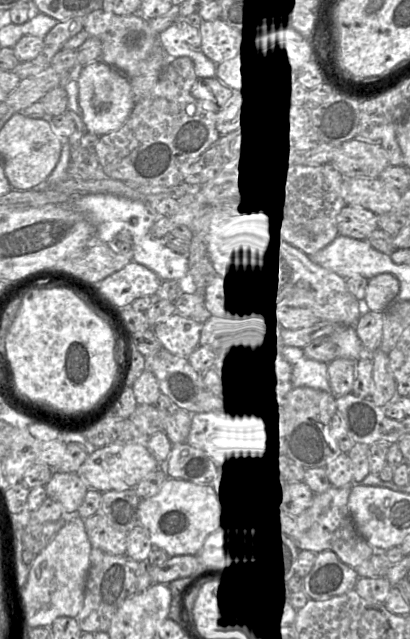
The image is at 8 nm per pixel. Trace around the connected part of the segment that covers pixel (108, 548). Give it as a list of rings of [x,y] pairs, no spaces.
[[[98,513],[86,518],[84,522],[93,547],[115,555],[126,554],[129,532],[116,529],[104,516]]]

